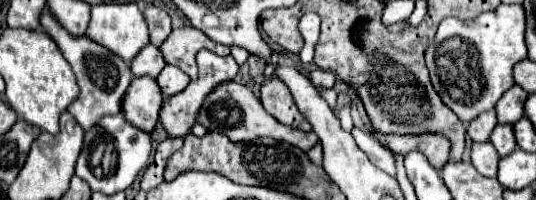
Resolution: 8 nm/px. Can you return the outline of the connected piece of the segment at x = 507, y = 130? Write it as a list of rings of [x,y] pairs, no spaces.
[[[496,125],[490,137],[490,143],[496,147],[500,157],[510,155],[516,149],[516,139],[514,139],[514,125]]]

